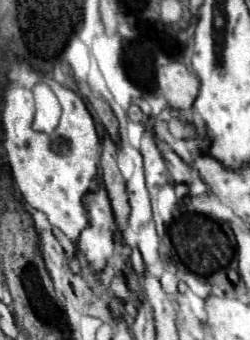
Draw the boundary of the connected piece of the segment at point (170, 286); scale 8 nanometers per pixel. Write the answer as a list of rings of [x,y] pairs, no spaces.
[[[165,271],[165,273],[161,275],[161,285],[163,285],[163,289],[165,289],[165,293],[167,293],[169,297],[173,297],[173,293],[177,293],[177,277],[175,277],[173,273]]]

